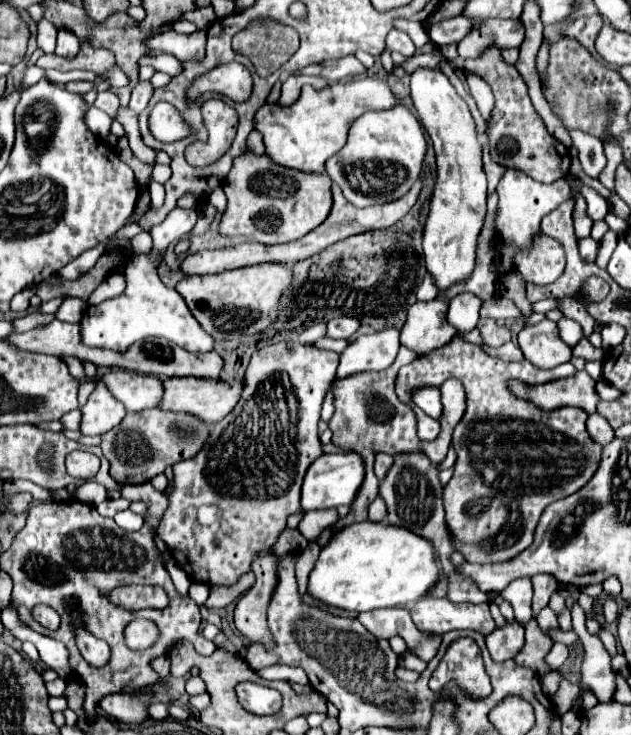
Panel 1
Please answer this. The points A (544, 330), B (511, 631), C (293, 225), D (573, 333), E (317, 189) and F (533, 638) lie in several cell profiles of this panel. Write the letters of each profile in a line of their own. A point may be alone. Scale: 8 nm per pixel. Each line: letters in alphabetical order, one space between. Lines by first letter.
A
B
C E
D
F

